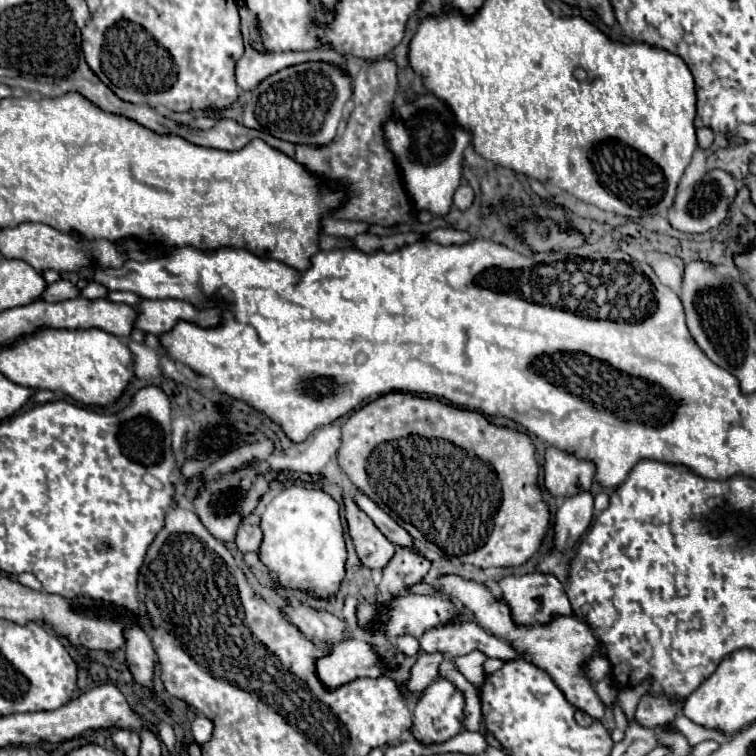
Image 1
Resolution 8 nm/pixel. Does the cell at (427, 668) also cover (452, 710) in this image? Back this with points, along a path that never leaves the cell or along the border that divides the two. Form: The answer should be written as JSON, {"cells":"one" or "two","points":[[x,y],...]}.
{"cells":"two","points":[[416,697],[421,694],[421,691],[425,690],[425,687],[429,686],[429,683],[433,682],[433,679],[436,679],[440,676]]}

